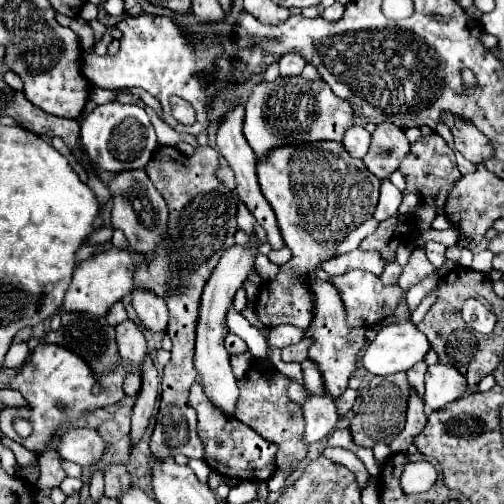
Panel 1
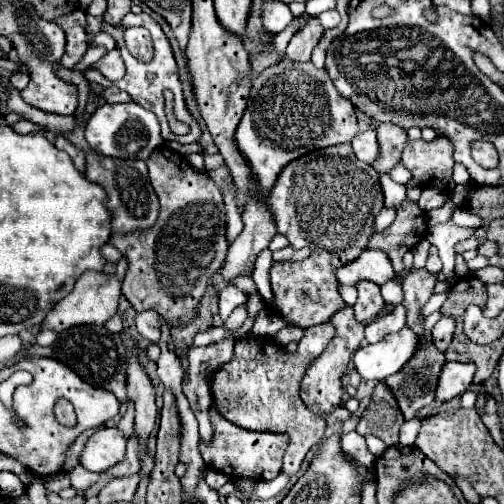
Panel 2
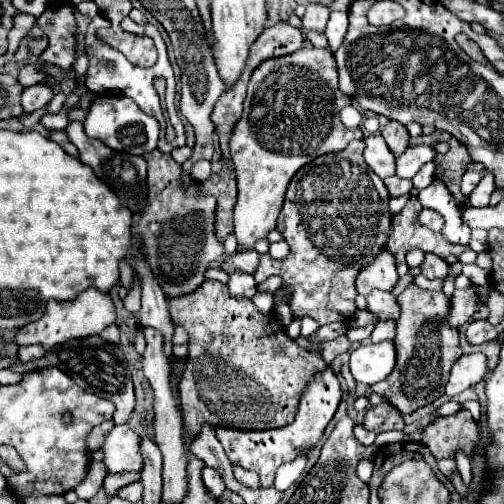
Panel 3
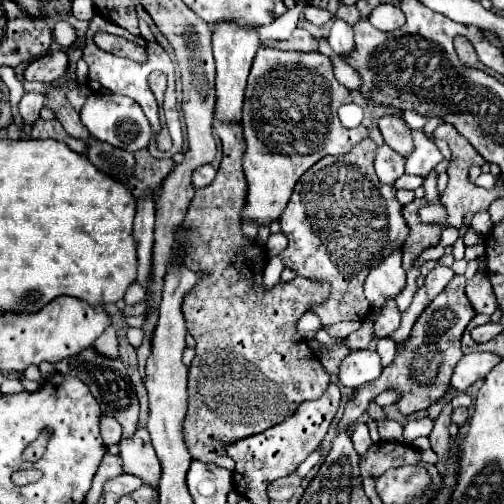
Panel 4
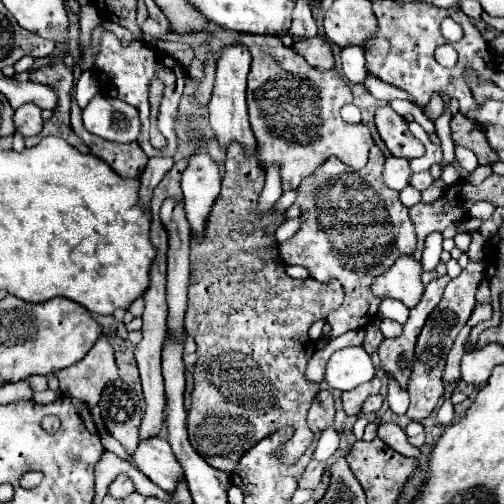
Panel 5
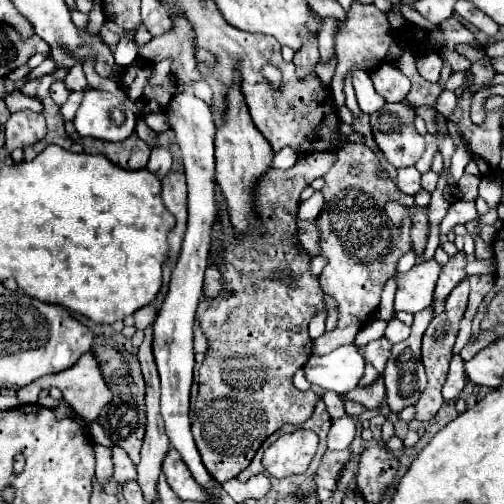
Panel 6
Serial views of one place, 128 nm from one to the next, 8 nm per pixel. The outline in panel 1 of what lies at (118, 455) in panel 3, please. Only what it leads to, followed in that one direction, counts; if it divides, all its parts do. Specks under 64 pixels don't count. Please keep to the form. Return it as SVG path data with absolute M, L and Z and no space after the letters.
M68 428L56 434L56 450L64 460L80 466L96 464L104 454L106 442L92 428Z

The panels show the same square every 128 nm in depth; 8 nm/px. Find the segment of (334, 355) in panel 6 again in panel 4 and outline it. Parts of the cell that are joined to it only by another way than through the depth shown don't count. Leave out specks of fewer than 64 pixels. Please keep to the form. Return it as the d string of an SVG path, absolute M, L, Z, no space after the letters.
M354 350L340 364L340 382L348 388L358 388L366 382L376 380L382 374L382 362L374 350Z

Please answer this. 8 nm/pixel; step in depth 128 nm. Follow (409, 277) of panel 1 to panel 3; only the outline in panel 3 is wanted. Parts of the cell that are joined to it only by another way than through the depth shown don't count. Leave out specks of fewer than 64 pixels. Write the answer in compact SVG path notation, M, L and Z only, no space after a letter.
M410 284L398 296L398 304L400 318L394 338L398 362L392 376L372 388L374 392L380 392L384 398L388 398L402 414L412 414L414 410L434 402L444 394L450 368L462 356L462 350L458 344L458 330L446 326L450 302L442 292L430 292L416 284Z

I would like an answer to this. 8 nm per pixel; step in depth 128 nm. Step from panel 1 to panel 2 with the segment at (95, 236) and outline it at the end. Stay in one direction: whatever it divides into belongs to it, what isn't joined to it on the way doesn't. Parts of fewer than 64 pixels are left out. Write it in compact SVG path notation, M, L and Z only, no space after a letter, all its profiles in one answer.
M160 146L152 156L148 158L148 170L150 170L150 182L160 198L160 216L158 222L146 230L146 232L132 232L132 234L112 234L110 244L116 246L122 254L130 250L130 274L124 276L122 282L122 294L128 298L128 302L140 312L146 308L158 310L166 320L170 328L176 328L180 324L188 324L188 320L196 318L196 308L200 306L200 300L206 292L208 280L212 274L222 266L228 240L226 240L226 208L224 198L216 182L202 170L194 170L186 158L172 150L170 146Z

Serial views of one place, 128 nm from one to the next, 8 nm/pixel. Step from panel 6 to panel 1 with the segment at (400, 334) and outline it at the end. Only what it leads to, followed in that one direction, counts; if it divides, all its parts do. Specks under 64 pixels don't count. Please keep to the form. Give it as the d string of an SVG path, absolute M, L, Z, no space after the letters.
M352 270L352 272L346 272L344 276L332 276L332 286L340 294L340 300L346 310L346 324L350 328L380 326L384 318L388 318L396 310L400 300L406 300L406 290L400 288L400 284L390 284L390 286L382 284L380 276L364 270Z

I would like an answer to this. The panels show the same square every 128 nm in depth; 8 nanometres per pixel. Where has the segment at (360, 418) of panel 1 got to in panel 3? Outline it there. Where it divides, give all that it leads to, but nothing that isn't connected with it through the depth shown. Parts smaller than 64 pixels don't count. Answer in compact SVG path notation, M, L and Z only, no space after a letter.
M384 400L366 412L362 426L372 432L386 432L386 430L404 430L406 424L402 420L402 414Z

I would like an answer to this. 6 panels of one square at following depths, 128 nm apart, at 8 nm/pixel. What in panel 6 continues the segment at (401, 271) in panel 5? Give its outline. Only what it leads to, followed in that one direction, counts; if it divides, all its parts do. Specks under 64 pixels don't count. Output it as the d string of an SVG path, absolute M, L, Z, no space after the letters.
M420 260L408 272L396 276L394 310L416 314L432 302L434 286L440 274L436 260Z

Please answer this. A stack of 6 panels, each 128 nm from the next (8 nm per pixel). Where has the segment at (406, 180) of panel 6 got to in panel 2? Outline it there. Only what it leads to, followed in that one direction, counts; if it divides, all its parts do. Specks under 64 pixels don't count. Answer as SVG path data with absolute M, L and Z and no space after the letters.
M366 130L366 132L358 132L352 138L352 150L356 154L358 160L372 164L372 160L378 156L378 142L376 142L376 132L374 130Z

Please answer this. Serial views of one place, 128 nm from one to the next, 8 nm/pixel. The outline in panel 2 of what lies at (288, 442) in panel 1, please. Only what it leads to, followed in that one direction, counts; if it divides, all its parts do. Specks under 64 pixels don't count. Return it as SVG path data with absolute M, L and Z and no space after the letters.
M326 324L312 326L304 332L296 352L280 354L274 348L272 338L268 338L268 336L258 338L254 334L248 334L244 338L236 340L234 358L216 372L216 376L212 380L212 396L214 396L212 402L216 404L220 414L224 414L224 418L228 418L230 422L234 422L236 426L246 428L246 430L286 434L290 438L290 444L286 448L286 454L282 460L284 462L282 472L274 480L256 482L249 478L231 479L232 482L236 482L244 500L268 500L268 498L276 496L288 484L288 476L294 476L300 470L300 464L302 464L306 452L322 440L326 422L306 408L306 404L302 402L302 398L298 394L298 388L300 388L300 380L302 380L308 364L324 352L324 348L328 346L328 342L332 338L334 338L334 328L330 324L328 326Z

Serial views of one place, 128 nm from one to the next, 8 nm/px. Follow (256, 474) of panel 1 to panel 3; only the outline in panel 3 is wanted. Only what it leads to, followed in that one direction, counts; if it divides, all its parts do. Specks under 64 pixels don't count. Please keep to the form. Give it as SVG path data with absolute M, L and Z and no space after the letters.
M332 364L326 366L322 372L314 374L308 382L308 388L304 388L304 394L300 398L300 408L296 414L296 420L288 426L274 428L274 430L232 430L232 428L216 428L216 438L222 442L224 452L228 454L228 460L236 466L242 466L246 470L254 470L260 476L262 486L272 486L276 468L284 462L290 462L296 458L298 448L312 448L320 436L324 434L328 422L332 420L338 404L342 398L340 382L332 370Z

